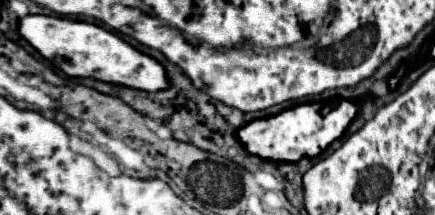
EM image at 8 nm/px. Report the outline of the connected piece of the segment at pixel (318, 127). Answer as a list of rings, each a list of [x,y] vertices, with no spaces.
[[[341,99],[337,107],[331,107],[325,115],[321,113],[323,103],[303,103],[295,105],[291,109],[285,109],[277,115],[265,117],[265,119],[255,119],[249,125],[239,129],[239,139],[245,143],[245,147],[269,161],[285,161],[285,163],[295,163],[301,157],[317,157],[321,151],[325,151],[333,141],[337,141],[349,127],[349,123],[355,119],[359,113],[363,101],[349,101]]]

